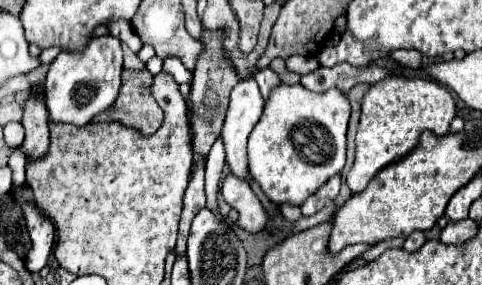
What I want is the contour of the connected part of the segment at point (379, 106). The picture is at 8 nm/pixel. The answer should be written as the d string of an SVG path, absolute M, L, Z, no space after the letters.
M403 75L385 77L369 87L361 103L361 121L357 129L357 155L347 175L347 185L353 193L361 193L369 181L387 165L403 159L419 143L423 131L445 135L455 117L455 101L451 93L431 79L411 79Z

